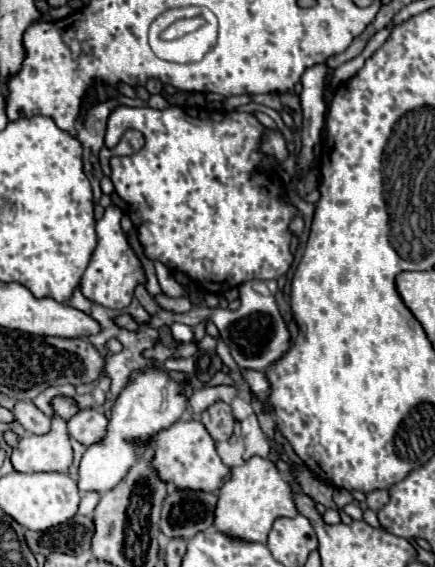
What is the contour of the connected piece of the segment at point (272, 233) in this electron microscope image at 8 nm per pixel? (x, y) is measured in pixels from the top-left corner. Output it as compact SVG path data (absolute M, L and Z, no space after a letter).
M118 106L112 110L112 114L108 116L108 130L106 130L106 148L114 148L120 140L120 136L124 134L124 128L136 128L144 134L144 148L132 156L114 156L110 158L110 166L112 173L110 178L116 186L118 196L130 206L130 220L134 222L134 226L138 228L140 234L140 242L144 246L144 252L150 260L160 260L162 264L166 264L168 268L176 268L186 272L192 280L202 282L204 286L212 288L214 294L224 294L226 290L240 286L242 282L248 280L270 280L270 278L280 278L288 272L288 268L292 266L292 252L290 252L290 238L292 234L288 232L288 224L290 220L296 216L296 206L282 206L282 180L278 176L268 176L264 172L256 172L256 164L262 160L262 154L258 152L260 148L260 140L262 140L262 130L264 126L252 116L252 113L246 113L239 110L231 112L217 112L216 120L214 118L190 118L180 106L168 106L164 110L156 110L150 106L144 108L130 108L130 106Z

